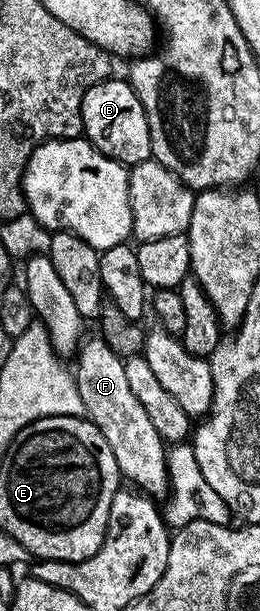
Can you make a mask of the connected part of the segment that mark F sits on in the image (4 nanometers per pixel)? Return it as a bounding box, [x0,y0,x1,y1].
[73,336,170,499]

